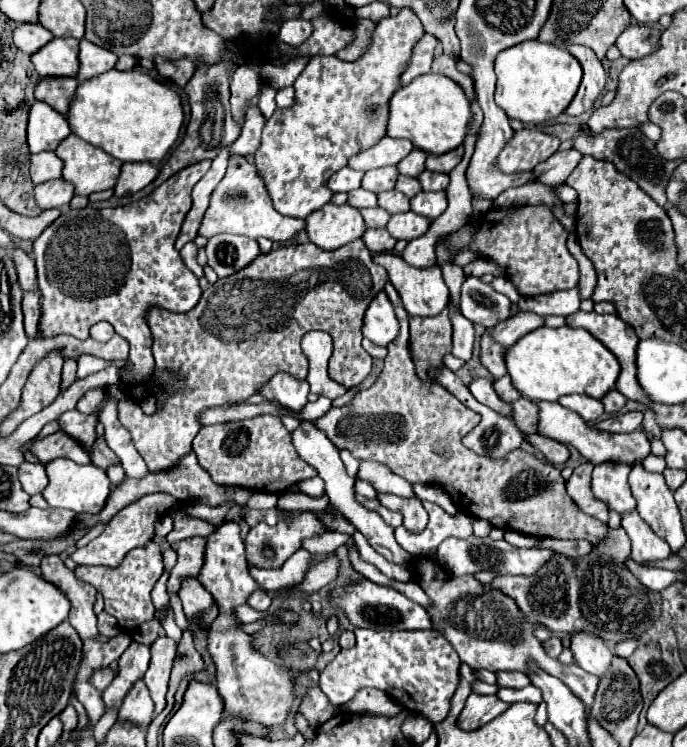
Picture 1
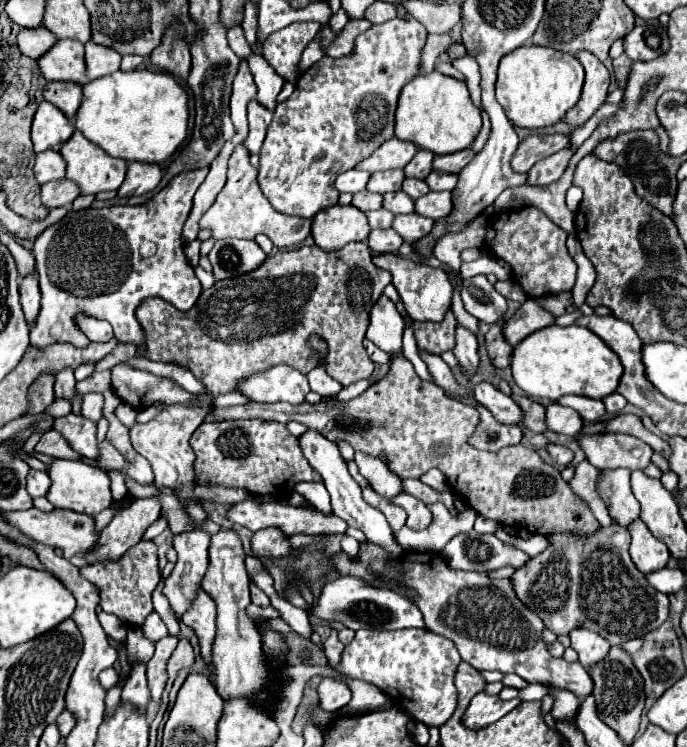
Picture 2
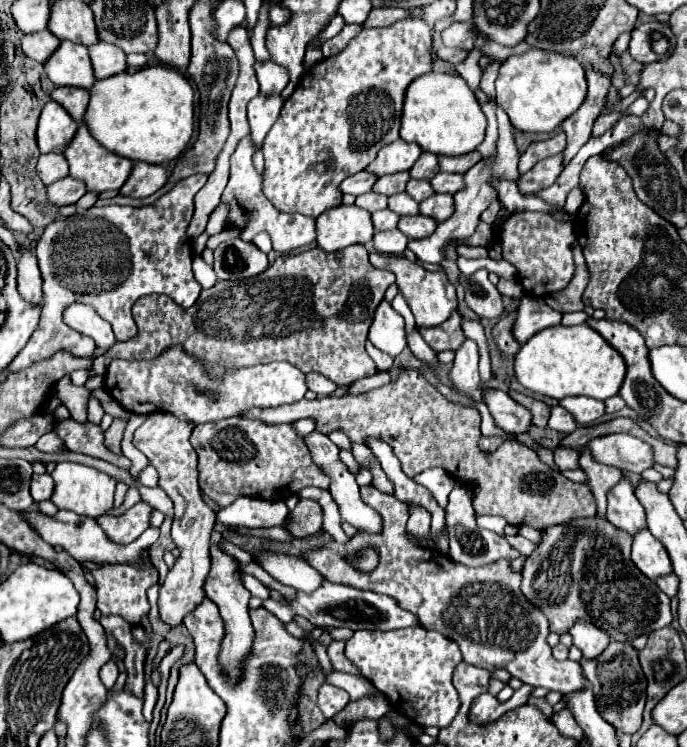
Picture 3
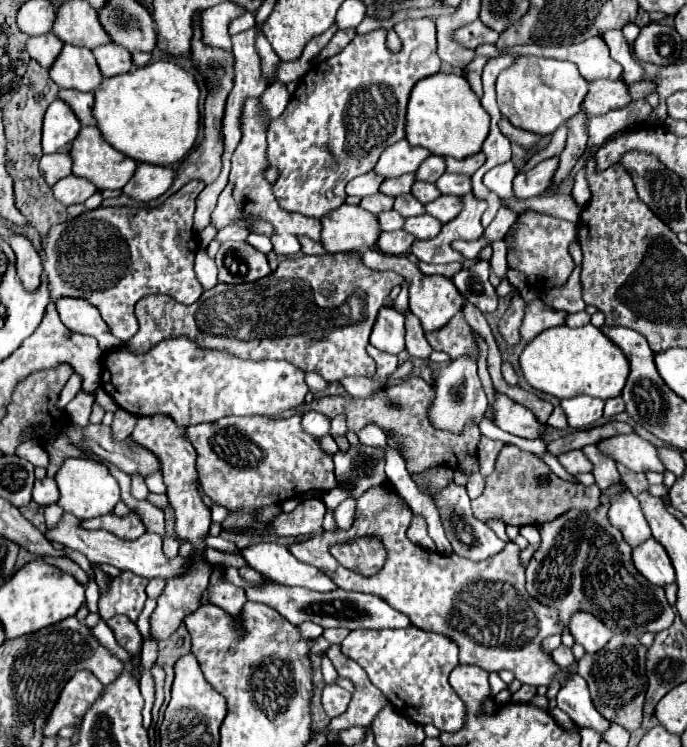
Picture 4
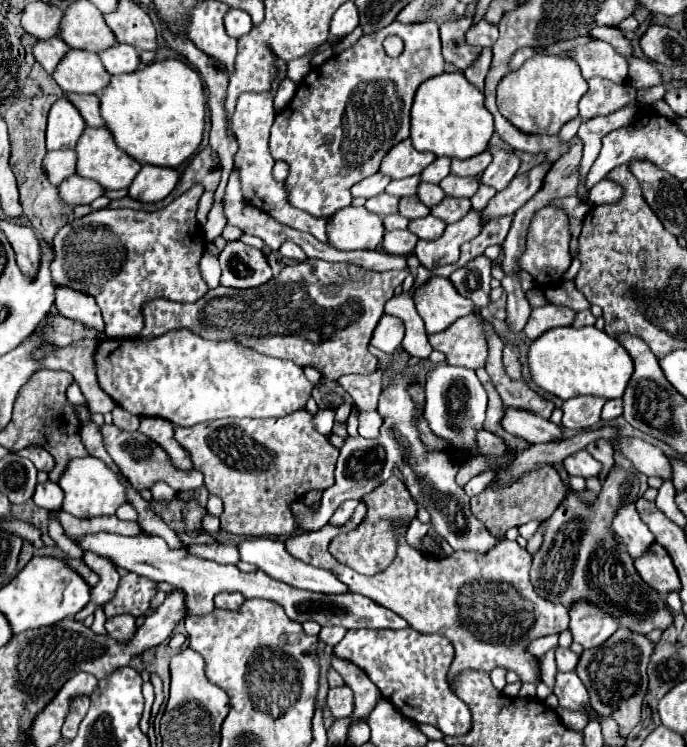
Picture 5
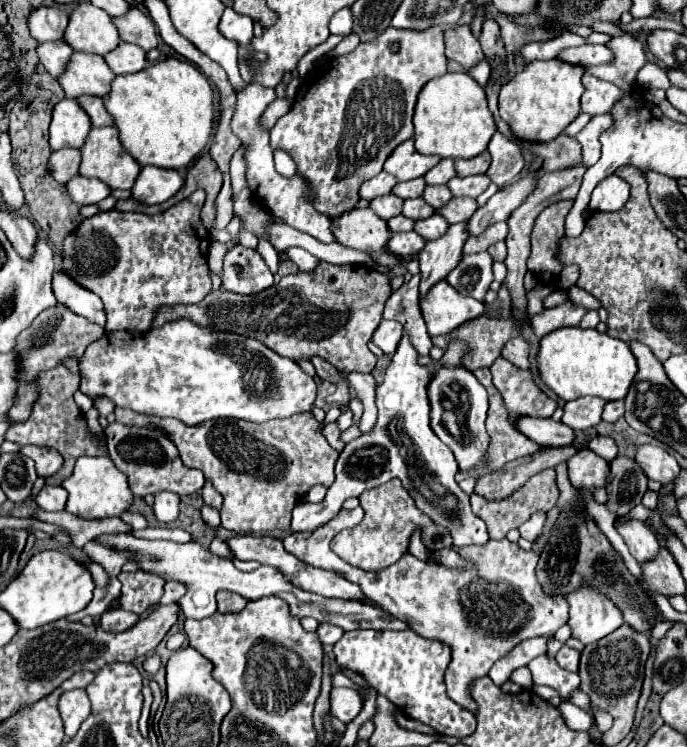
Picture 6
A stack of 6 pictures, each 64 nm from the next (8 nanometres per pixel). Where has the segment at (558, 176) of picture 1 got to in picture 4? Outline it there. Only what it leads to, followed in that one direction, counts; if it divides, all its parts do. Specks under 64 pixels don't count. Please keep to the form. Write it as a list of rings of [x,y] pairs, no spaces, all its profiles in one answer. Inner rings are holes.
[[[548,158],[530,170],[518,172],[514,178],[514,196],[518,200],[540,196],[552,184],[556,168],[558,168],[558,158]]]

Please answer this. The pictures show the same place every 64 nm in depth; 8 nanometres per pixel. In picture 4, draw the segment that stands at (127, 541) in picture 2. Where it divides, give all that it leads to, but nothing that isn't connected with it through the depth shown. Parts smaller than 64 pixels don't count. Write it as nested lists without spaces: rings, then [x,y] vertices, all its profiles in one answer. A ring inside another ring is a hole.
[[[130,512],[130,516],[126,516],[126,518],[106,514],[106,516],[100,516],[100,518],[82,520],[80,526],[86,528],[86,530],[98,530],[98,528],[108,530],[114,536],[120,536],[124,540],[136,540],[136,538],[140,538],[140,534],[144,534],[144,524],[140,522],[140,518],[134,512]]]

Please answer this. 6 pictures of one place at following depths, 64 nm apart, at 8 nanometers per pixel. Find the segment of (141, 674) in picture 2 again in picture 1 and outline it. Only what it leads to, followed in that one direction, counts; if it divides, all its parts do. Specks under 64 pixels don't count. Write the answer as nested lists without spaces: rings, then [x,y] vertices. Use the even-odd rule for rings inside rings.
[[[140,678],[140,680],[136,680],[136,684],[132,684],[128,694],[124,696],[118,718],[120,720],[130,720],[130,722],[146,728],[152,722],[152,710],[154,710],[154,702],[148,694],[146,684]]]

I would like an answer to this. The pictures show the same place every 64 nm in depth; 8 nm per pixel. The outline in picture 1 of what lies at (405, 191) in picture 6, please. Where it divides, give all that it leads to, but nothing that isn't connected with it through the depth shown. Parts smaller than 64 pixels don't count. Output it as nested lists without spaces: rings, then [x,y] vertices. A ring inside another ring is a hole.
[[[394,166],[368,170],[364,174],[362,188],[370,190],[370,192],[376,192],[376,194],[384,192],[384,190],[392,190],[396,186],[396,178],[398,178],[398,168],[394,168]]]

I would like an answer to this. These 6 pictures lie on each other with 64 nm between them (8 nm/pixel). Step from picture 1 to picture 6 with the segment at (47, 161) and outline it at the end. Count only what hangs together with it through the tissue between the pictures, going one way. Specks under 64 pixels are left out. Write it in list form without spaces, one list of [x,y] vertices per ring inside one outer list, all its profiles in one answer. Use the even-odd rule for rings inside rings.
[[[64,148],[64,150],[52,152],[52,156],[50,156],[50,172],[58,182],[66,184],[68,180],[72,180],[78,174],[80,160],[82,160],[80,150],[74,150],[74,148]]]

